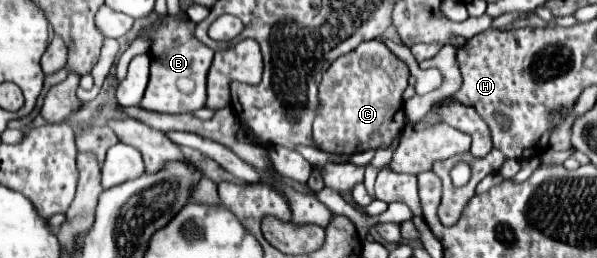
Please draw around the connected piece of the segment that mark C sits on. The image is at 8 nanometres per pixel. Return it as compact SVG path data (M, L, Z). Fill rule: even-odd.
M362 42L356 50L336 58L320 82L320 110L314 120L316 146L332 154L384 148L404 128L402 92L406 86L408 66L382 42ZM354 78L370 78L370 82Z

